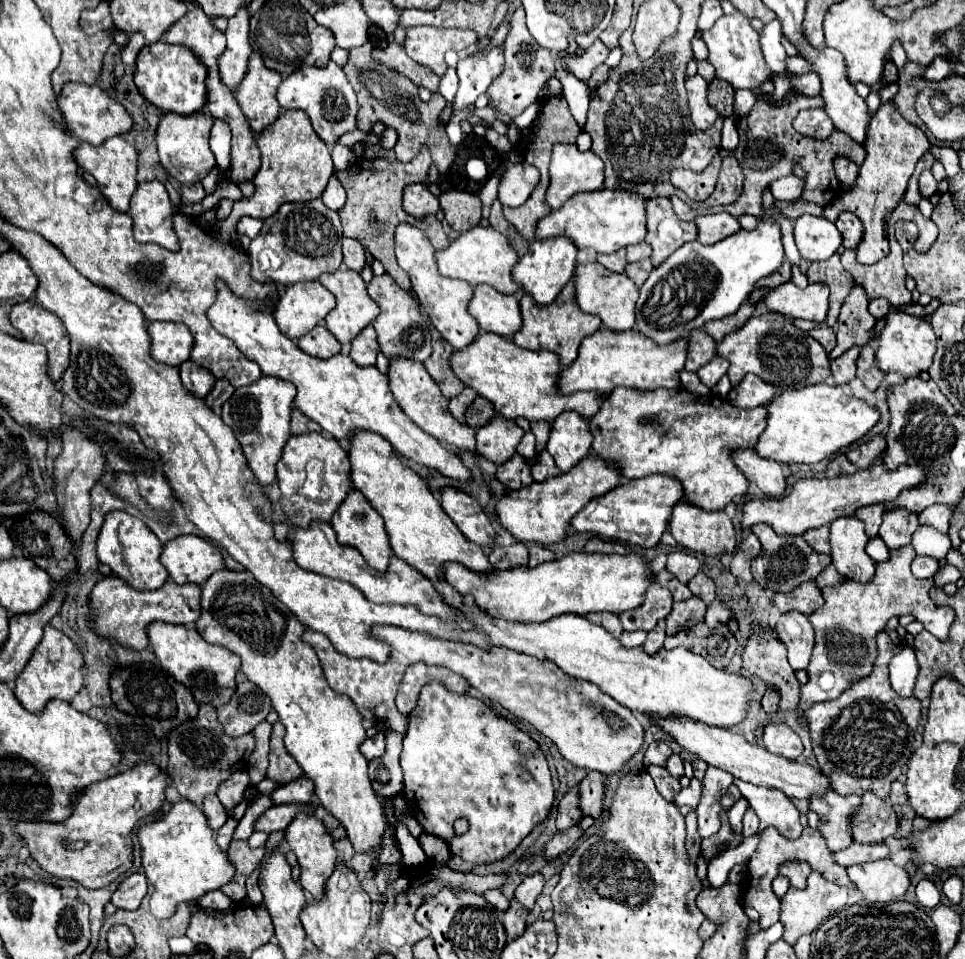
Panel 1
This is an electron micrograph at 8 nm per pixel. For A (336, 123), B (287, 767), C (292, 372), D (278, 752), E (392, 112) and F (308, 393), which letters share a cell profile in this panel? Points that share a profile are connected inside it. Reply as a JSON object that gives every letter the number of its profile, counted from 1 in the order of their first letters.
{"A":1,"B":2,"C":3,"D":2,"E":4,"F":3}

